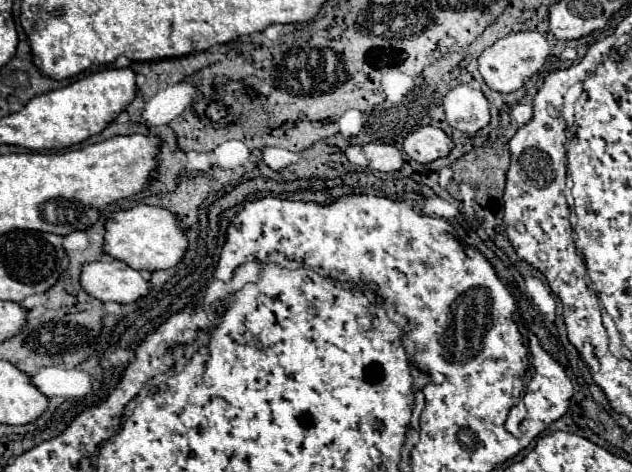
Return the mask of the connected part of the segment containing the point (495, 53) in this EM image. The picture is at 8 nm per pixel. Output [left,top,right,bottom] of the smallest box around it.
[478,32,550,94]

